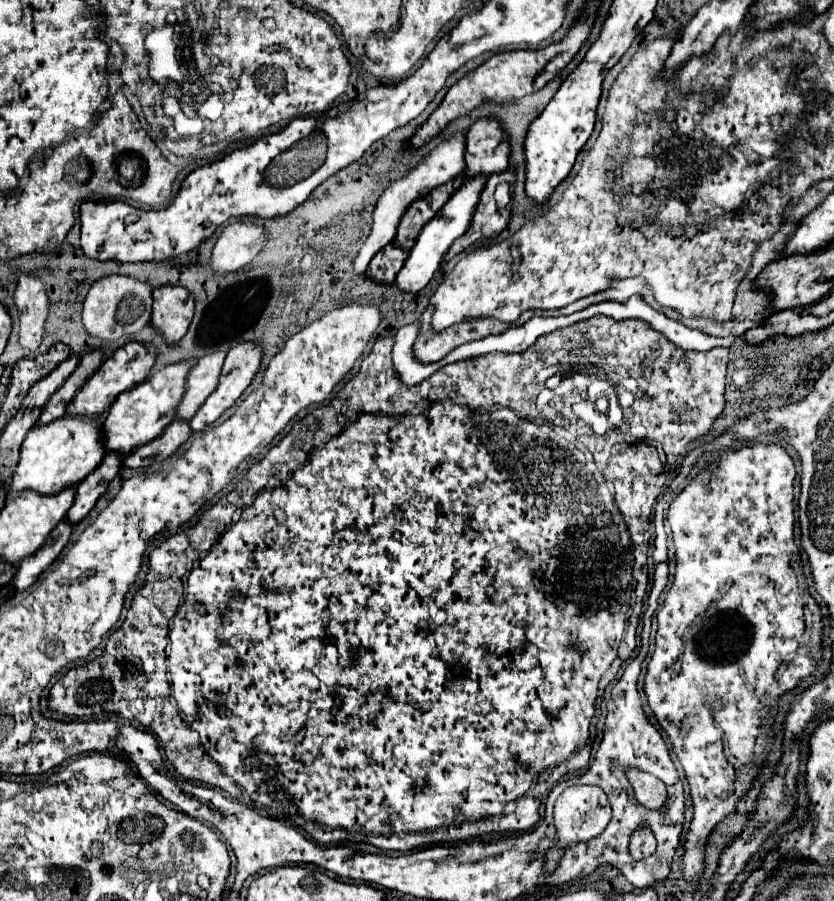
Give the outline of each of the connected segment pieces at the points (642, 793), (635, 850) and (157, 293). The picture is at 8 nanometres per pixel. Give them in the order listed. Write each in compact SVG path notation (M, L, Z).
M637 769L629 771L629 781L633 785L633 790L637 799L649 807L649 809L661 809L665 799L667 799L667 791L663 781L659 781L657 777L651 777L649 773L641 773Z
M637 829L631 837L631 845L629 845L629 851L635 859L643 859L643 857L649 857L653 851L655 851L655 839L651 835L649 829Z
M159 287L153 291L151 327L159 331L167 345L177 345L193 317L193 299L183 287Z

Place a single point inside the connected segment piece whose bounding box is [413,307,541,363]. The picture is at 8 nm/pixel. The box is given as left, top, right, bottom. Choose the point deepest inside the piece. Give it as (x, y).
(430, 347)

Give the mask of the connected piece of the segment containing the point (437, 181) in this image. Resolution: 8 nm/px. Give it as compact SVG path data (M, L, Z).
M459 135L459 137L453 137L449 141L443 141L441 145L437 145L431 155L427 159L423 159L415 169L411 169L405 177L401 177L399 181L391 183L383 195L379 197L377 201L377 207L373 211L373 225L371 225L371 233L367 237L367 241L363 243L361 251L357 253L357 257L353 259L353 271L355 273L361 273L367 269L369 261L375 257L375 253L379 249L383 249L389 241L393 241L395 233L397 233L397 227L399 227L399 221L403 217L403 213L407 211L407 207L417 201L419 197L431 193L431 189L439 187L439 185L445 185L447 181L451 181L455 175L459 175L463 171L463 141L465 137Z

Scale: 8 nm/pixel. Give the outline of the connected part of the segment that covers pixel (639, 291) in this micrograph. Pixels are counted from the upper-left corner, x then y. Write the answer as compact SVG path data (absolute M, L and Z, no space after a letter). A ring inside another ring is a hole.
M623 279L623 281L611 281L611 287L595 293L595 295L589 295L589 297L583 297L579 301L573 301L571 305L563 307L563 309L557 309L557 311L547 311L543 315L569 315L571 311L581 311L593 303L599 303L599 301L617 301L617 303L625 303L631 295L641 295L651 307L655 309L663 309L651 295L651 291L647 289L645 281L639 281L637 279Z

